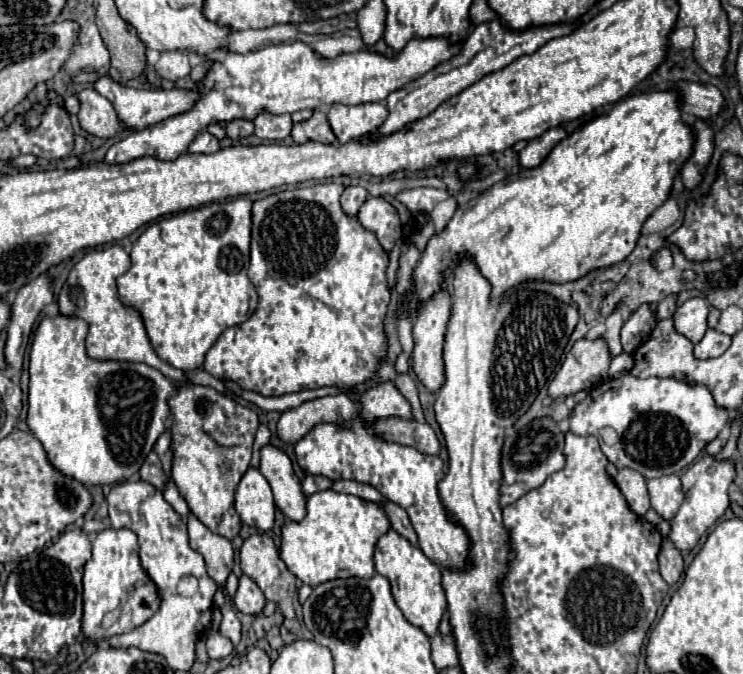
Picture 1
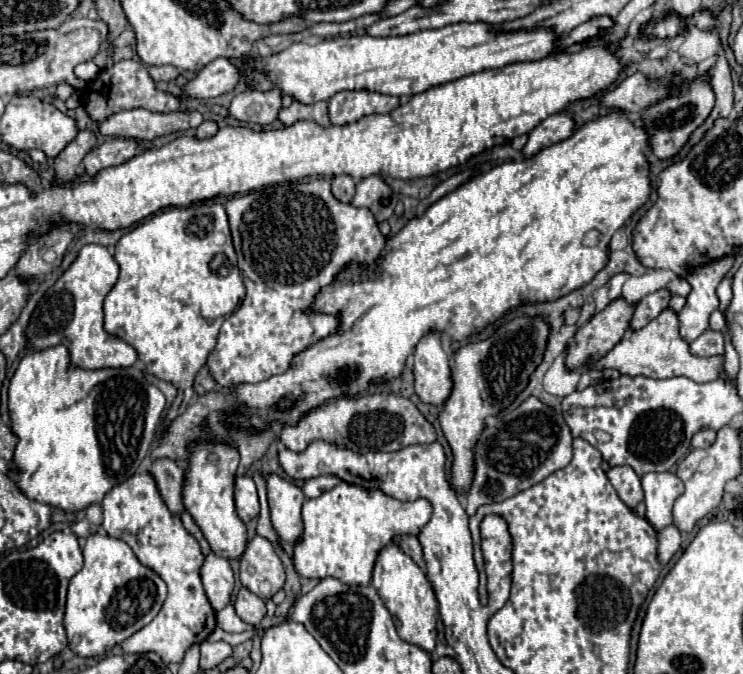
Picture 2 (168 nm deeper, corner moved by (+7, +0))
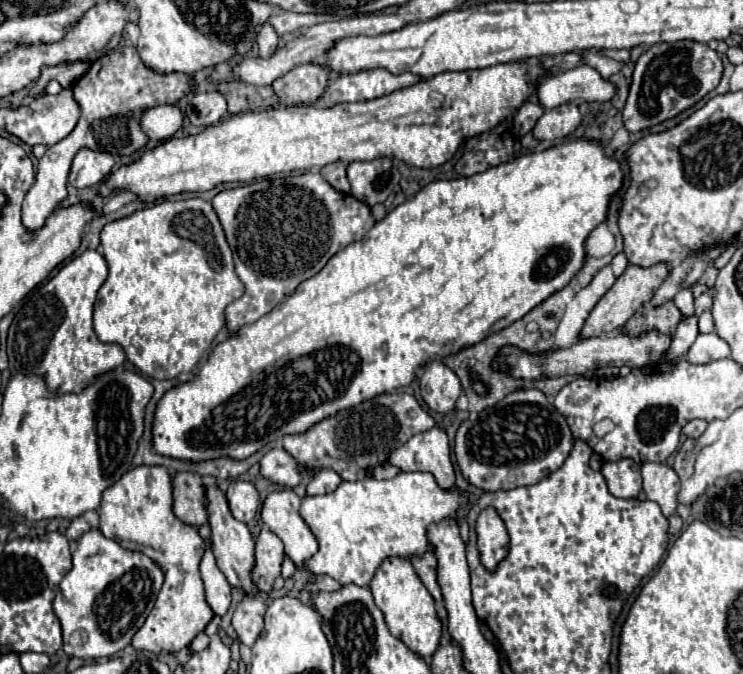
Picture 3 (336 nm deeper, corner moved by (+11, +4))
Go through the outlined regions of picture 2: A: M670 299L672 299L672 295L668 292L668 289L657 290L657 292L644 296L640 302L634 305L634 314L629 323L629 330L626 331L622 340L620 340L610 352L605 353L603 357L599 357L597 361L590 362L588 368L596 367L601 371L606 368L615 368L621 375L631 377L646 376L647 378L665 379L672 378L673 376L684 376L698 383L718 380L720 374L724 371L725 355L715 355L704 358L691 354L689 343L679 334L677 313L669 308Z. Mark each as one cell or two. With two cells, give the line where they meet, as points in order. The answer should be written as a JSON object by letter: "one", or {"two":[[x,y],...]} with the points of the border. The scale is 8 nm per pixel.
{"A":{"two":[[668,307],[642,327],[629,330]]}}

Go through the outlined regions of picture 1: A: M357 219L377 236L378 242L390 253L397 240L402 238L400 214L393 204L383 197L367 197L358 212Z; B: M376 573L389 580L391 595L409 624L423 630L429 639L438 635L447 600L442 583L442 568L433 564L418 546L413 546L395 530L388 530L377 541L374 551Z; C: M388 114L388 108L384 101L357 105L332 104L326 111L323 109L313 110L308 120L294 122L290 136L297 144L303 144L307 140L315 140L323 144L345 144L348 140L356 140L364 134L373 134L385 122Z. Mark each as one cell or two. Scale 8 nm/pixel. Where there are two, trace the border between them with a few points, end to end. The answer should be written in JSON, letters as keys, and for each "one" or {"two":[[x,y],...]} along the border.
{"A":"one","B":"one","C":{"two":[[326,111],[328,124],[338,142]]}}

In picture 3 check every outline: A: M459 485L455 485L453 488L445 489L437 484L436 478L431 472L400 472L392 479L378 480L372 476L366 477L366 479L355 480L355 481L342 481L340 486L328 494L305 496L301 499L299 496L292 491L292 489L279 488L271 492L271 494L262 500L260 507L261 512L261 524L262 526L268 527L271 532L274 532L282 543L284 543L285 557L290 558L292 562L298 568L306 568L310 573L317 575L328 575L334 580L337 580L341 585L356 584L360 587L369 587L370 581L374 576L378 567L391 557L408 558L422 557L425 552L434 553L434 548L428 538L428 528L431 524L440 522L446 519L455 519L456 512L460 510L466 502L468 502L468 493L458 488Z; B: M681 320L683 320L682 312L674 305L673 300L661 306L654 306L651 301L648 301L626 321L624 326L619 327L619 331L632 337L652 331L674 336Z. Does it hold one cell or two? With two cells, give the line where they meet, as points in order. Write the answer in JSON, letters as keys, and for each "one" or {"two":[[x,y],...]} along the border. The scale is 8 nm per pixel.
{"A":{"two":[[301,499],[298,510],[299,515],[318,543],[317,550],[307,560],[305,567]]},"B":"one"}

